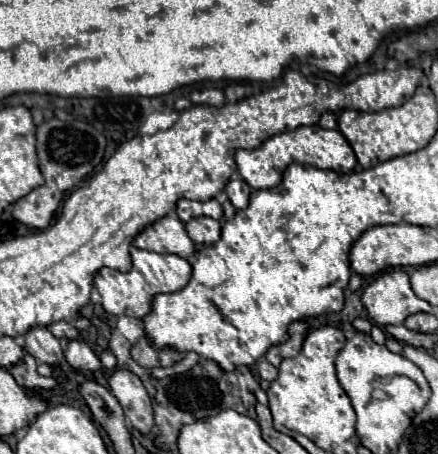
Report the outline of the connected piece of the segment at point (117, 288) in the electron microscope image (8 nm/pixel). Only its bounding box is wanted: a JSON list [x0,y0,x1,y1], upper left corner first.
[95,248,191,316]

